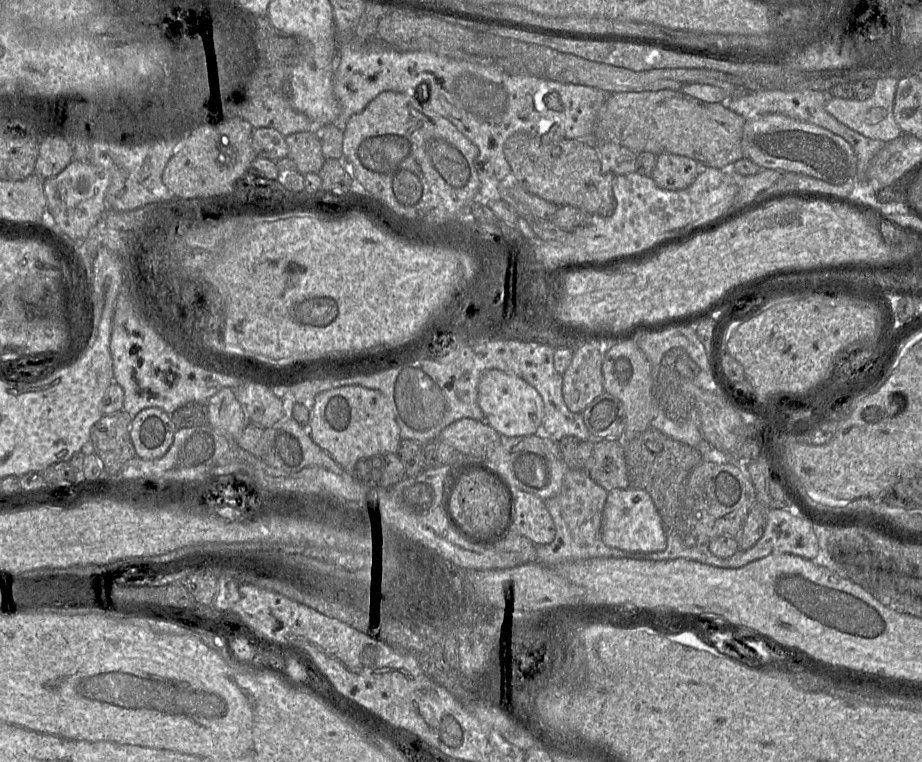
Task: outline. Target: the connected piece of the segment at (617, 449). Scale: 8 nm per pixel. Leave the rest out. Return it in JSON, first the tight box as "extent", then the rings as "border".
{"extent":[585,440,630,492],"border":[[[594,440],[594,448],[585,471],[607,492],[630,488],[622,441]]]}

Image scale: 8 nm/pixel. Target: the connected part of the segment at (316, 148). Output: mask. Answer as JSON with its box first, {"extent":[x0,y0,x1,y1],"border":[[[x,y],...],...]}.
{"extent":[285,132,325,174],"border":[[[315,132],[293,133],[285,137],[288,145],[288,156],[297,165],[301,174],[318,174],[325,162],[321,143]]]}

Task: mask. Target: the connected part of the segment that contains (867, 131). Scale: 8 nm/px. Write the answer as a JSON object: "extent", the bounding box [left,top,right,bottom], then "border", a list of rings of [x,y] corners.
{"extent":[825,73,904,142],"border":[[[889,73],[876,79],[876,86],[872,96],[865,100],[829,97],[825,109],[839,122],[867,138],[884,142],[894,140],[902,134],[902,130],[894,119],[893,106],[899,78],[903,77],[904,75],[899,73]]]}

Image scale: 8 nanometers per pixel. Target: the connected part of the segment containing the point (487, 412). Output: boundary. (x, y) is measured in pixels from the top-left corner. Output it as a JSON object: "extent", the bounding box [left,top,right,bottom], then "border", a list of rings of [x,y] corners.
{"extent":[478,369,544,437],"border":[[[497,369],[483,372],[478,384],[478,404],[485,421],[501,437],[531,436],[541,432],[544,404],[538,391],[522,378]]]}

